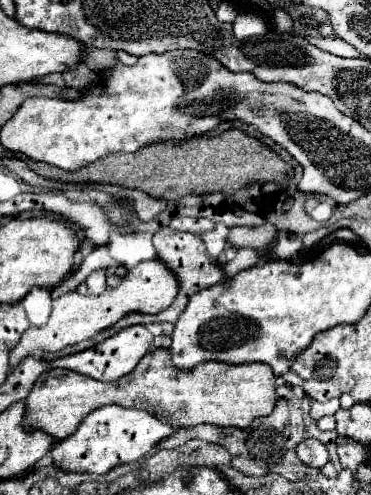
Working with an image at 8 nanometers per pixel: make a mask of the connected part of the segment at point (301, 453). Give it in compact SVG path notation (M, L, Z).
M307 438L297 446L297 456L301 458L301 462L305 462L307 466L313 468L323 468L329 462L329 452L325 448L325 444L321 444L315 438Z

